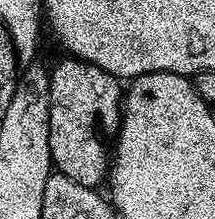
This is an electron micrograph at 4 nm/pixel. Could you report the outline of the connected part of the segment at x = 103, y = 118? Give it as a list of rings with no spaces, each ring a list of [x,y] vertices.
[[[62,58],[49,72],[49,103],[47,106],[47,129],[49,130],[49,150],[51,163],[58,171],[65,173],[73,182],[81,182],[81,186],[98,189],[99,183],[109,176],[109,148],[103,145],[99,136],[114,137],[119,131],[121,105],[125,95],[120,81],[105,70],[93,66],[84,60]]]

